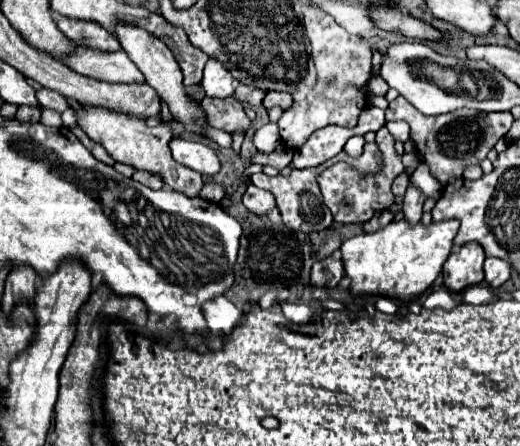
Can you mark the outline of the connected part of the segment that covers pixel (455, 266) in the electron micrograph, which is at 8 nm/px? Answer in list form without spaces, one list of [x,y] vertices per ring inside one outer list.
[[[466,243],[452,251],[448,261],[444,263],[444,287],[460,293],[470,285],[476,285],[484,279],[482,263],[484,263],[484,251],[478,243]]]

